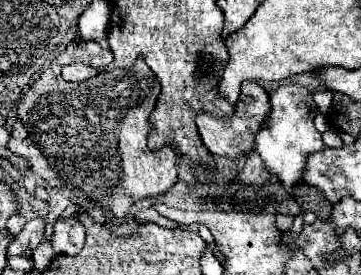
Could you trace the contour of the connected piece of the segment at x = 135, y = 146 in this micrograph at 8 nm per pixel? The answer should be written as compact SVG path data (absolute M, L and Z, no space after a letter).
M71 26L67 52L51 68L27 76L17 114L33 144L63 180L71 202L83 208L107 206L117 218L125 218L137 200L159 196L175 186L177 156L171 146L163 146L159 152L149 152L147 148L147 116L155 108L161 88L143 58L137 58L129 70L103 72L81 84L71 84L61 78L65 64L85 62L99 68L111 60L113 54L109 48L95 40L81 40L75 26Z

